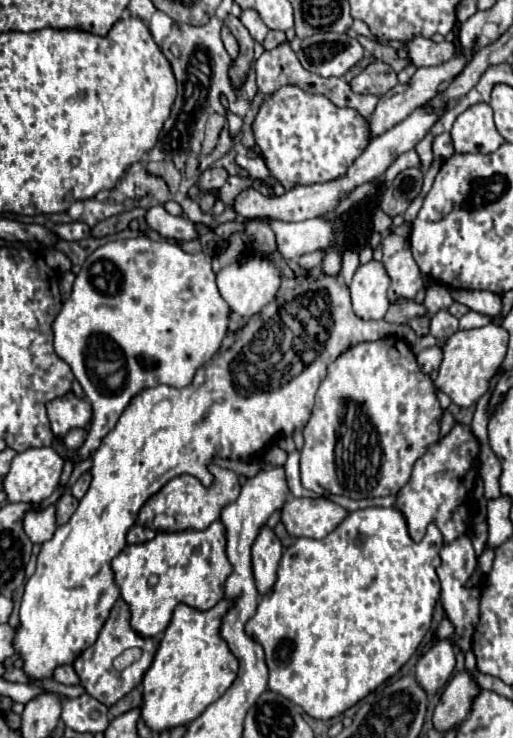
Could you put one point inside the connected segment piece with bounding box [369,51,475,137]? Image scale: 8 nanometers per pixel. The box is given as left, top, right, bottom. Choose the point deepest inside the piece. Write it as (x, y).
(402, 100)

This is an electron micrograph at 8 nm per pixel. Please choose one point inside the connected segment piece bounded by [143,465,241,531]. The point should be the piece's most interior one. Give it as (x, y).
(194, 506)

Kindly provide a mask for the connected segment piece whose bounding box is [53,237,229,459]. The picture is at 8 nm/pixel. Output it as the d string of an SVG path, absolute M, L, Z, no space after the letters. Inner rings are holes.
M149 237L109 241L93 251L73 283L71 297L53 321L55 353L71 367L93 407L89 435L79 447L77 459L85 459L101 445L101 439L117 425L123 409L127 409L129 401L143 389L159 383L177 389L187 387L195 371L221 349L227 327L229 305L217 291L209 255L189 255L177 243L167 239L151 241Z

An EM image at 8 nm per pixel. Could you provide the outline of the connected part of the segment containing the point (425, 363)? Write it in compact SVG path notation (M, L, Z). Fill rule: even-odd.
M427 347L423 349L421 353L417 353L417 361L419 361L419 369L423 373L431 373L435 369L439 369L441 365L441 359L443 359L443 353L441 353L441 347Z

